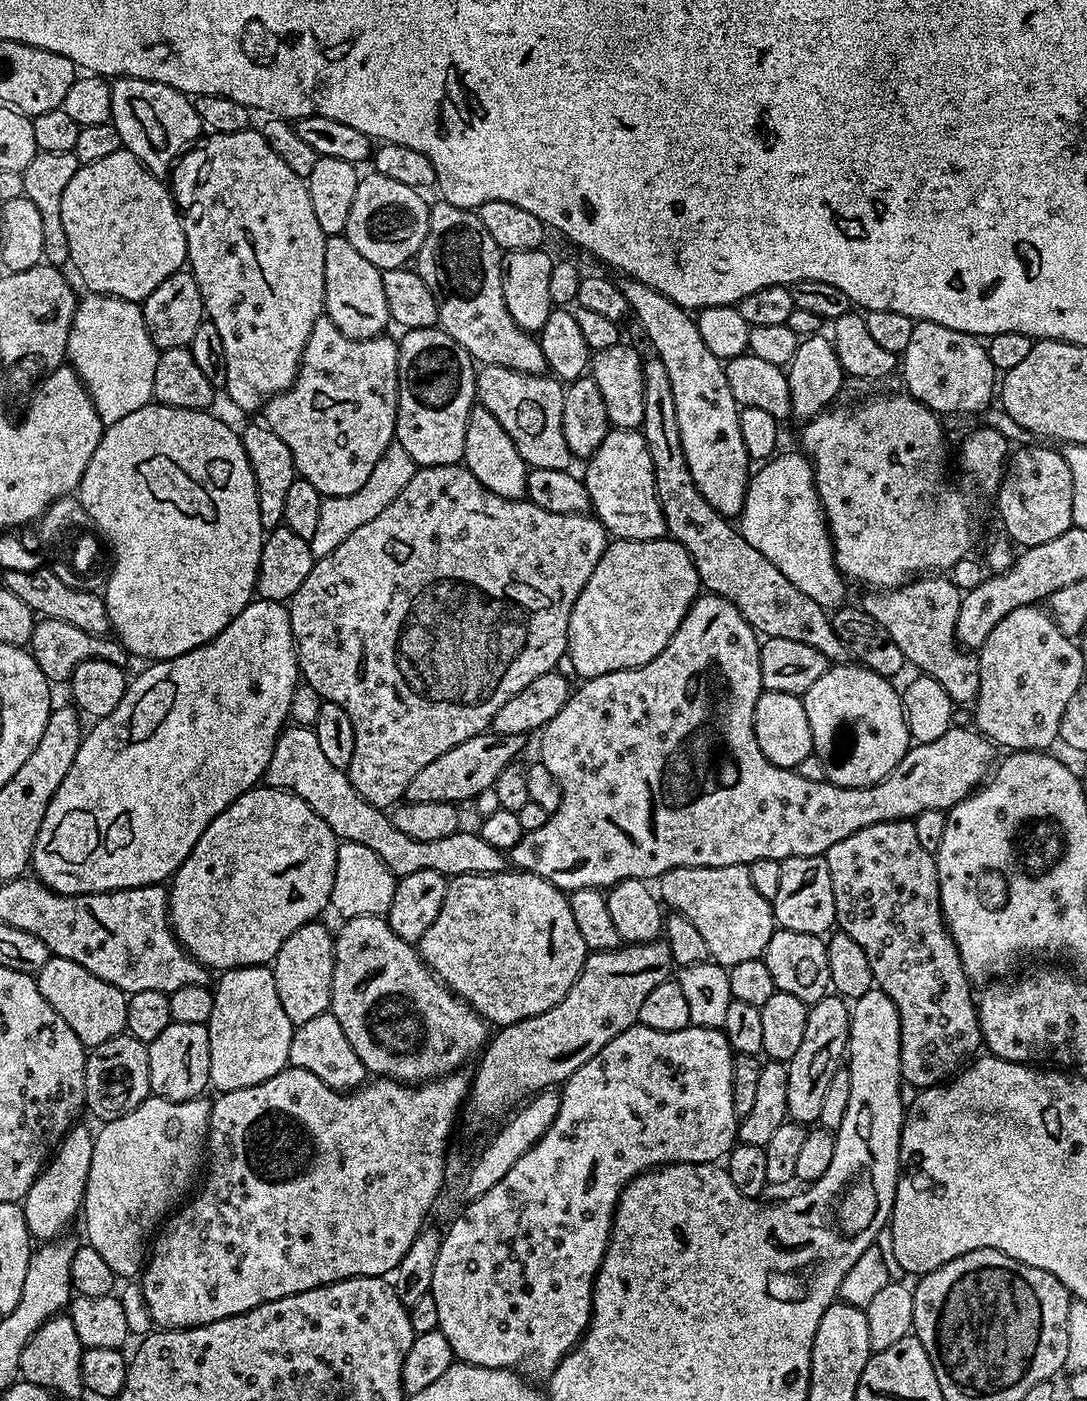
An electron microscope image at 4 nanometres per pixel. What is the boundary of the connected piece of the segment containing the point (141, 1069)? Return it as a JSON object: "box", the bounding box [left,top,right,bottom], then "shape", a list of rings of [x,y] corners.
{"box":[84,1034,150,1122],"shape":[[[121,1034],[102,1042],[87,1053],[84,1061],[84,1102],[100,1122],[117,1120],[147,1100],[150,1086],[150,1058],[148,1045],[138,1038]]]}

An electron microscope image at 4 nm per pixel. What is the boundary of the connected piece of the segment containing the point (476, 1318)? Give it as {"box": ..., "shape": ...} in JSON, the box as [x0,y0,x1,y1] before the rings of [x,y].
{"box":[430,1022,738,1382],"shape":[[[637,1022],[622,1030],[618,1038],[610,1038],[610,1042],[606,1042],[606,1046],[602,1046],[602,1050],[598,1050],[590,1062],[578,1066],[578,1070],[570,1074],[570,1078],[559,1089],[558,1118],[554,1118],[550,1130],[546,1130],[543,1138],[526,1150],[526,1154],[522,1154],[522,1158],[518,1158],[510,1170],[506,1170],[506,1178],[502,1178],[498,1186],[490,1186],[486,1194],[475,1197],[469,1203],[472,1205],[453,1222],[452,1229],[443,1233],[430,1295],[434,1302],[438,1302],[439,1329],[446,1334],[446,1342],[450,1342],[450,1350],[457,1361],[483,1368],[515,1370],[532,1382],[547,1381],[554,1374],[560,1359],[579,1344],[592,1321],[592,1287],[612,1238],[612,1219],[624,1187],[641,1172],[666,1164],[715,1164],[723,1161],[737,1143],[738,1121],[732,1097],[733,1059],[732,1047],[728,1045],[728,1039],[721,1029],[689,1026],[667,1032],[650,1030],[645,1024]]]}

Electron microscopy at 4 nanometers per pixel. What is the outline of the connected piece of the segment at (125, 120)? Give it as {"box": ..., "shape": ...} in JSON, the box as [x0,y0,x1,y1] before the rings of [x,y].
{"box":[110,78,202,177],"shape":[[[116,78],[111,81],[111,86],[110,123],[118,130],[121,145],[133,152],[153,176],[167,177],[168,167],[171,164],[173,167],[177,157],[187,149],[184,147],[194,143],[202,133],[195,103],[177,88],[153,80]]]}

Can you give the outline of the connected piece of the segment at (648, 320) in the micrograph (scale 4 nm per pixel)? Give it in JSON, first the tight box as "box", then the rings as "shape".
{"box":[619,278,750,518],"shape":[[[631,278],[621,279],[619,286],[631,315],[646,330],[651,351],[660,359],[662,366],[666,366],[666,374],[670,374],[670,386],[674,390],[674,406],[678,414],[678,434],[682,438],[682,450],[686,454],[694,486],[698,486],[702,498],[710,502],[715,512],[725,518],[739,517],[744,508],[744,495],[750,479],[750,461],[746,446],[742,442],[740,413],[730,390],[725,361],[710,354],[706,342],[702,342],[702,334],[698,334],[695,319],[685,309],[679,308],[673,300],[666,298],[666,294],[646,286],[641,280]]]}

